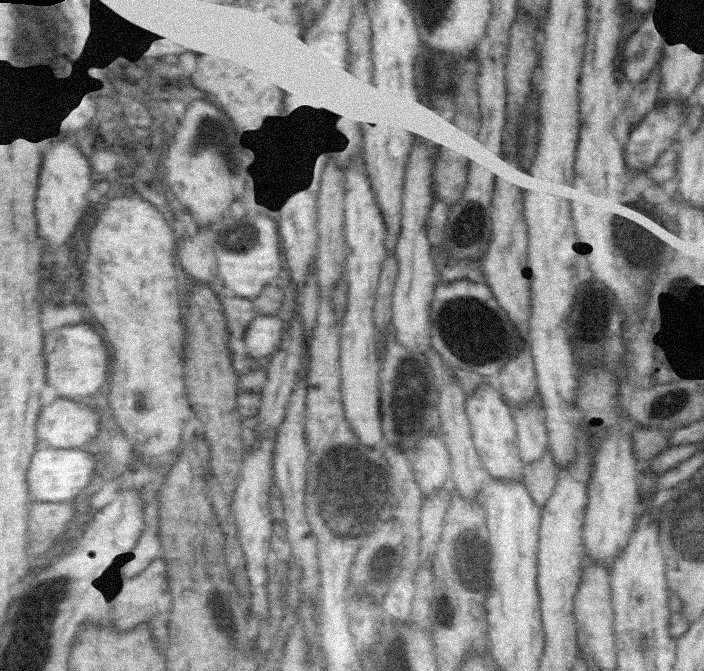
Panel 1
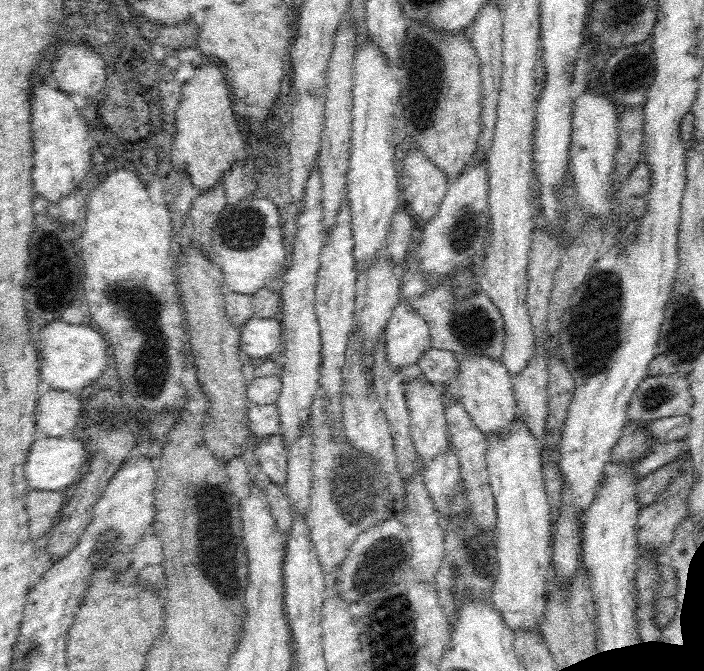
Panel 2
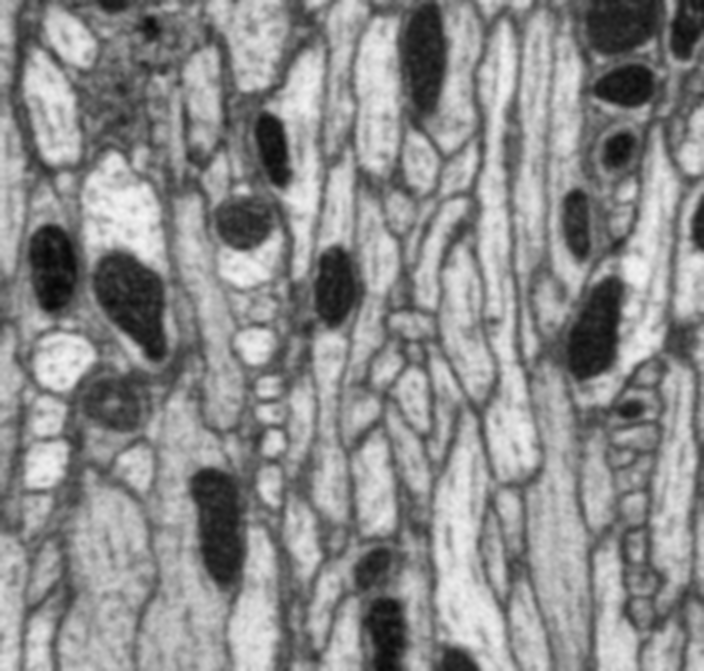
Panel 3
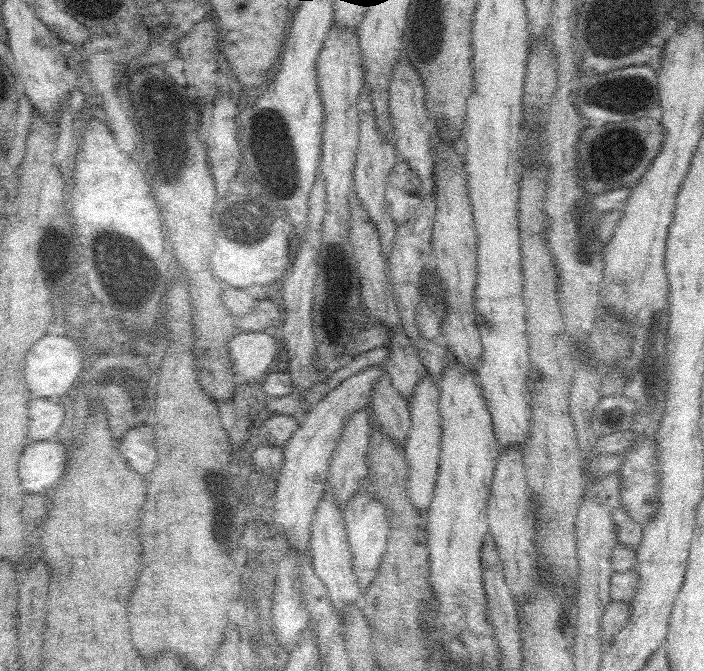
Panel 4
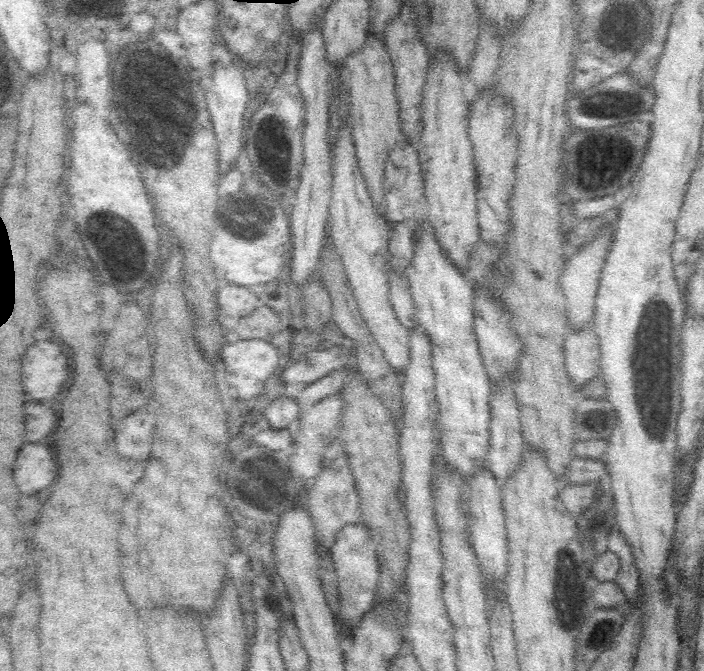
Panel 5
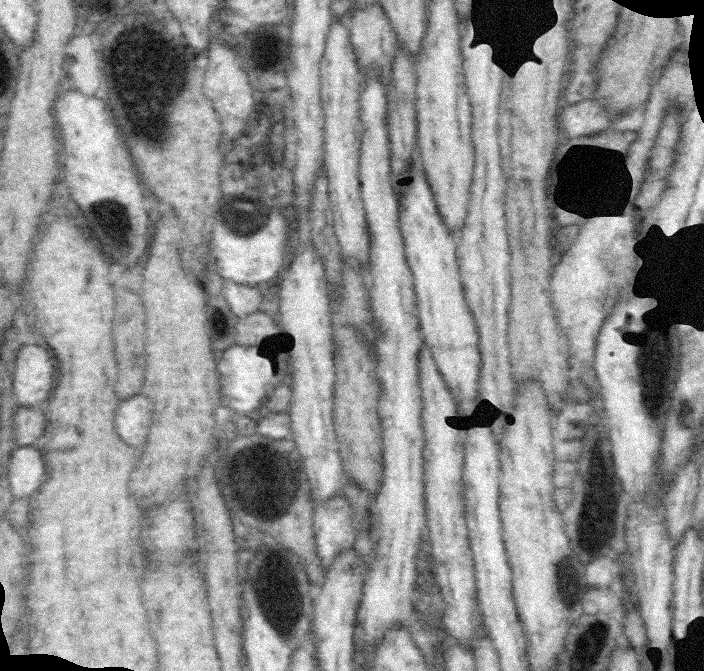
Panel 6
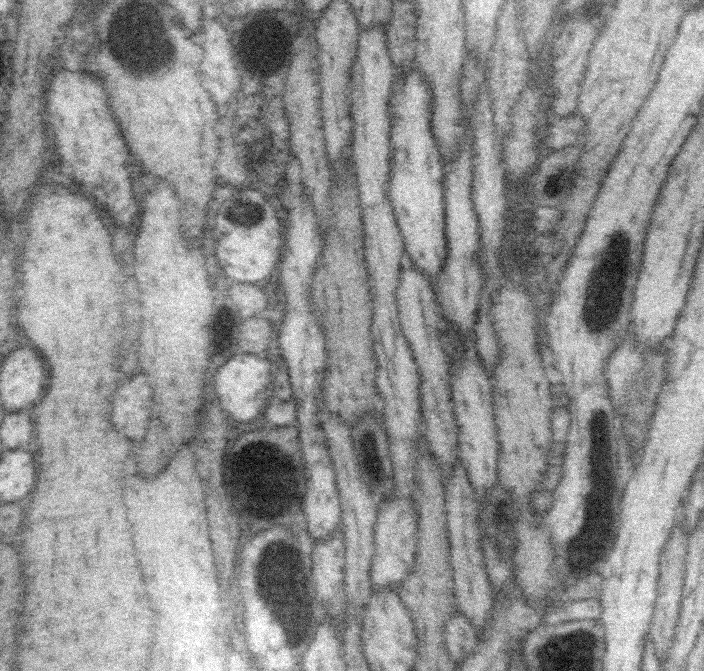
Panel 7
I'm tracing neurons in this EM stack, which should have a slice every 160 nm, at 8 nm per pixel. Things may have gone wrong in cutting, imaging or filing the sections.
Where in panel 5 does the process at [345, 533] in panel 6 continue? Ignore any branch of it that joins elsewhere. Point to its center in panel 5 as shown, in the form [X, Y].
[334, 505]

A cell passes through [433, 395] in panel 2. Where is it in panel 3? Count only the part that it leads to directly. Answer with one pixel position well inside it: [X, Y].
[411, 390]

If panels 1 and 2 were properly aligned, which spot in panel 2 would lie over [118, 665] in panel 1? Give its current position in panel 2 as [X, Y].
[123, 654]

